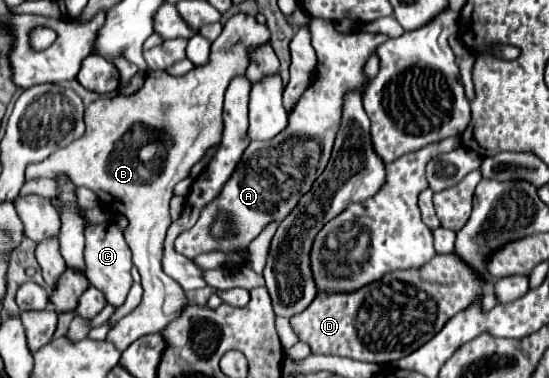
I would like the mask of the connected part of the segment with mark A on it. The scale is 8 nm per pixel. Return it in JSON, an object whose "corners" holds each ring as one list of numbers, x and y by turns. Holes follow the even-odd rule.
{"corners":[[317,18,309,20,311,44,317,54,317,78,297,102,289,114,289,124,283,132,267,142,251,142,243,152,235,172,223,186,221,194,209,202,195,224,195,228,183,232,175,240,175,250,187,258,195,258,205,252,239,252,249,246,259,232,271,224,281,222,297,206,299,198,311,190,317,176,325,170,331,156,331,146,341,122,343,94,351,88,363,88,363,66,375,48,389,40,385,34,369,34,363,30,337,32,333,22,323,22],[217,212,229,212,235,222,237,236,229,240,215,240,209,234,209,224]]}

